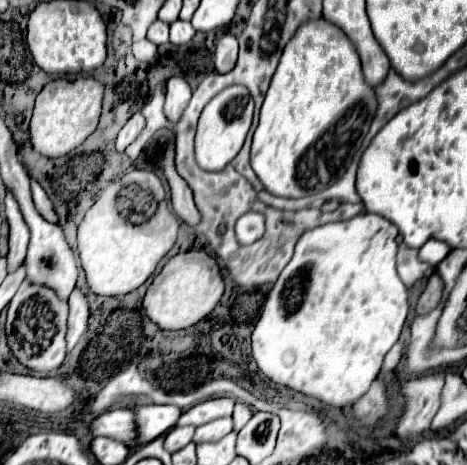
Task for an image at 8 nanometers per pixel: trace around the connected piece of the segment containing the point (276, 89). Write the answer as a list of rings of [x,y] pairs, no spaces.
[[[323,16],[307,20],[303,22],[303,26],[297,28],[295,36],[283,50],[279,68],[275,70],[275,76],[267,90],[259,126],[253,136],[251,166],[263,186],[275,196],[301,198],[317,194],[345,172],[349,158],[353,156],[353,152],[359,150],[363,138],[369,132],[375,110],[375,90],[365,82],[359,52],[349,36],[337,24],[325,20]]]

